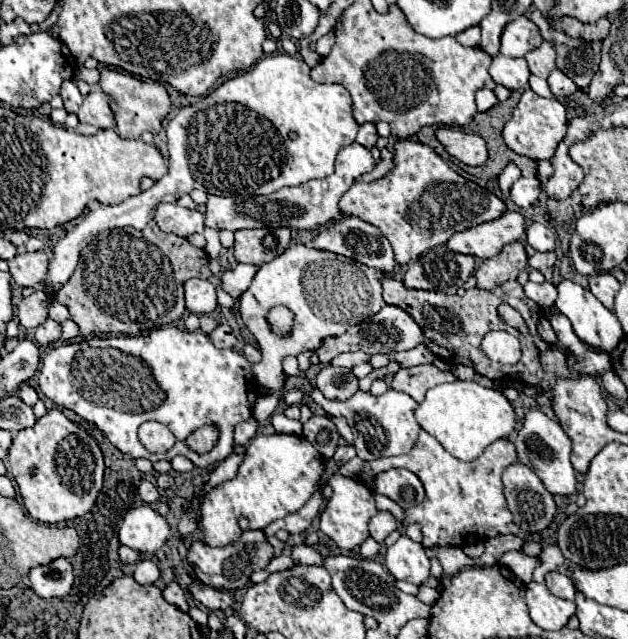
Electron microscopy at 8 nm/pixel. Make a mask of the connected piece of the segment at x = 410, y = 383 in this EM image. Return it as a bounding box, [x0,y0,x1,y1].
[390,365,456,403]

